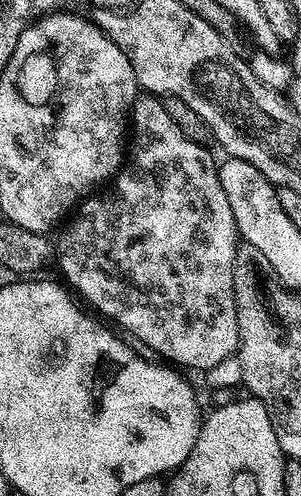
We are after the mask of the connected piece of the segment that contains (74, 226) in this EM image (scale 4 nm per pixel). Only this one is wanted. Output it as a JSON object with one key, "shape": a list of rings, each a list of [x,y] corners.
{"shape":[[[143,94],[135,101],[129,113],[129,159],[114,177],[116,196],[92,195],[78,205],[77,211],[66,221],[67,229],[63,232],[59,244],[57,240],[57,264],[63,276],[100,312],[112,320],[112,325],[120,324],[127,331],[128,337],[136,336],[149,346],[157,357],[164,356],[164,361],[172,365],[180,364],[183,368],[199,368],[206,370],[224,362],[239,350],[239,323],[237,322],[237,298],[233,272],[241,247],[241,237],[237,230],[237,222],[233,218],[233,206],[229,206],[229,198],[225,198],[225,186],[221,186],[219,164],[211,157],[210,147],[193,142],[181,134],[177,122],[169,118],[162,99],[154,94]]]}

